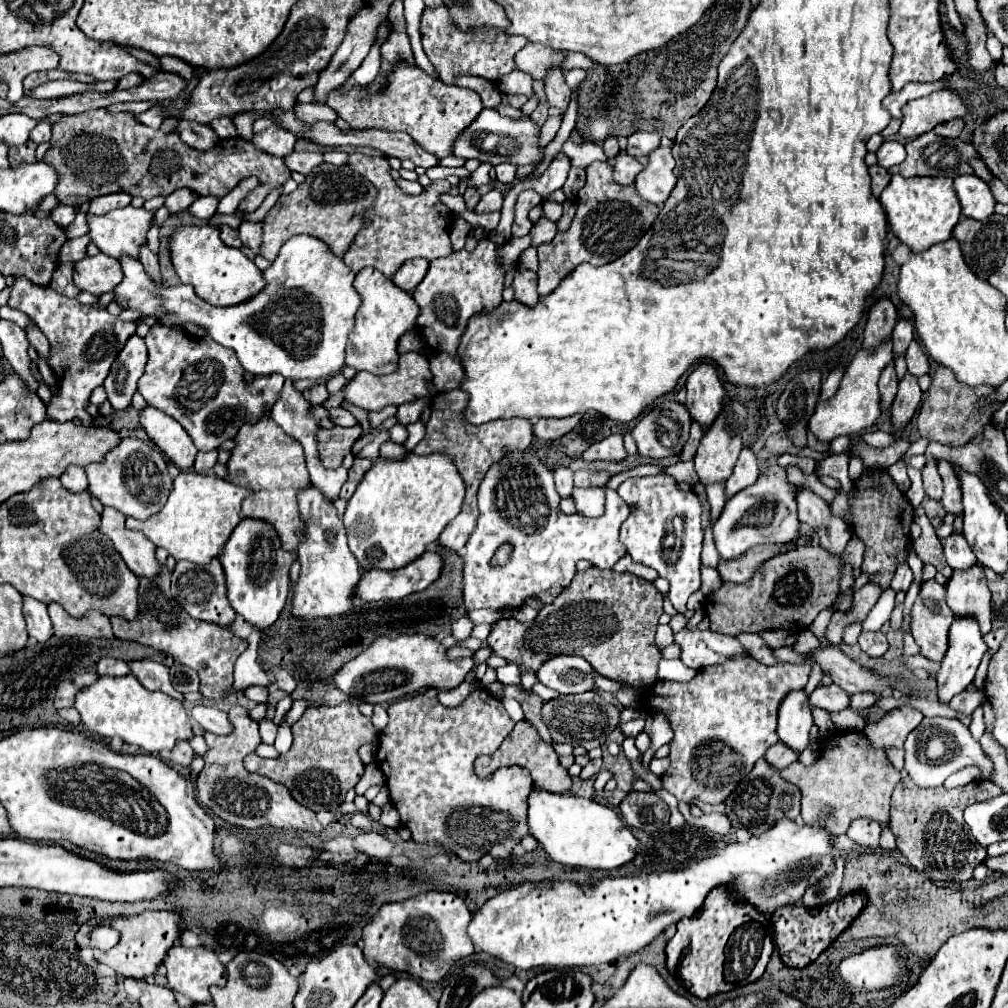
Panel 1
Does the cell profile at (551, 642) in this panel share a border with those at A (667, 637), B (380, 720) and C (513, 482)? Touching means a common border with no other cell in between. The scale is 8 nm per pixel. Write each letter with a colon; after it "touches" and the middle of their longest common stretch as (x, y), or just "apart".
A: touches (655, 639)
B: apart
C: touches (561, 591)

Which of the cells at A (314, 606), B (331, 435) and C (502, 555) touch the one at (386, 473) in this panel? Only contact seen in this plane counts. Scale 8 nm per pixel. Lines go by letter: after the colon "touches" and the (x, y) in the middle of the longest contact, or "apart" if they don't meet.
A: touches (348, 544)
B: apart
C: apart

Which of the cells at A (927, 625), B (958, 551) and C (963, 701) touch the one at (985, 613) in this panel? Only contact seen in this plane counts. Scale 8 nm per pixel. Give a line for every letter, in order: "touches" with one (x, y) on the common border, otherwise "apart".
A: touches (947, 601)
B: touches (964, 568)
C: apart

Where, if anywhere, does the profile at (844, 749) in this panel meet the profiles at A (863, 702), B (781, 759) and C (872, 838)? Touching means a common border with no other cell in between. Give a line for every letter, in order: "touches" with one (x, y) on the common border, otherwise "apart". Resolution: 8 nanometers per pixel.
A: apart
B: touches (789, 765)
C: touches (863, 817)

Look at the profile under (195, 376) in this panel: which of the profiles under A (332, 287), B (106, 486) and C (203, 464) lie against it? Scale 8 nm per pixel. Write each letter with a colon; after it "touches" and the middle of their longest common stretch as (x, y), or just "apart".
A: touches (227, 347)
B: apart
C: touches (207, 450)

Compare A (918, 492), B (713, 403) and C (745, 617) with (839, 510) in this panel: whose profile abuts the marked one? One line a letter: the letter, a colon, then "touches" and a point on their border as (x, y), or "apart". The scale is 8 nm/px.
A: touches (909, 502)
B: apart
C: touches (864, 549)

